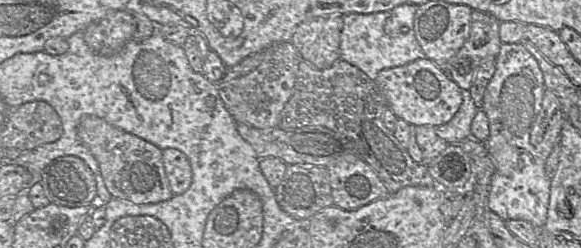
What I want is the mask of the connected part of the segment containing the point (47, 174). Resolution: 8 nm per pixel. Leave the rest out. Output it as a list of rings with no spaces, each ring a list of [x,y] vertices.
[[[62,156],[43,170],[41,184],[50,204],[79,208],[96,202],[96,179],[87,164],[76,156]]]

